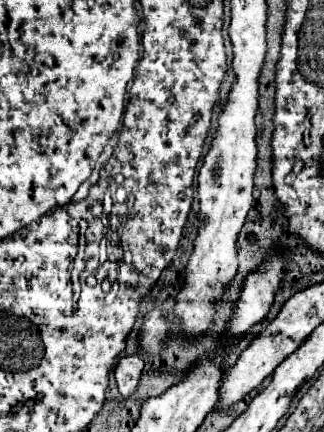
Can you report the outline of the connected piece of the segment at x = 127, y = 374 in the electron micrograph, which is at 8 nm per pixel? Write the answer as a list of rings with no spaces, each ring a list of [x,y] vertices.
[[[138,354],[128,355],[128,357],[120,359],[114,373],[116,373],[116,381],[118,381],[118,389],[120,389],[122,397],[130,397],[134,393],[143,368],[144,361]]]

